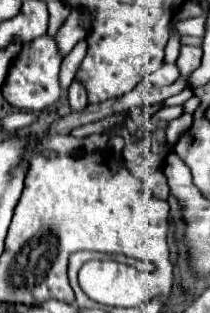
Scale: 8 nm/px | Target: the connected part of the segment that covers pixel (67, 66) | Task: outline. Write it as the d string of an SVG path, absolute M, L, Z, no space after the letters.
M80 40L80 44L76 44L76 48L64 58L62 72L60 72L60 84L70 84L74 80L80 64L82 64L82 60L86 56L86 48L88 48L86 40Z

